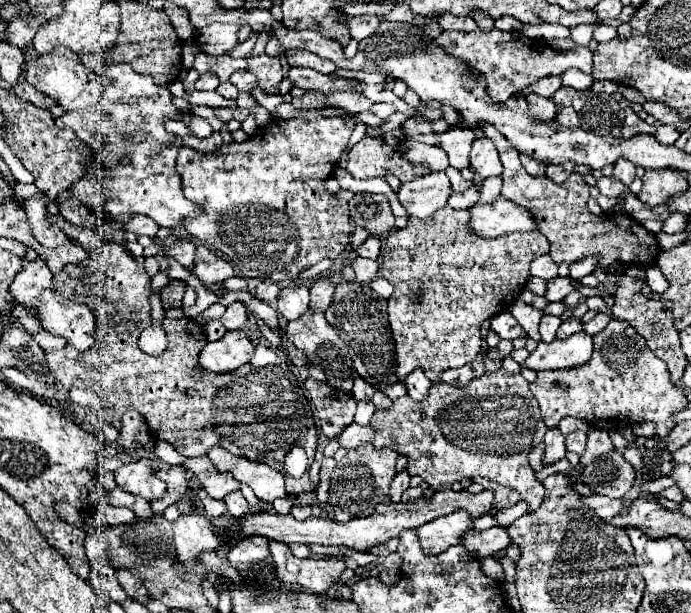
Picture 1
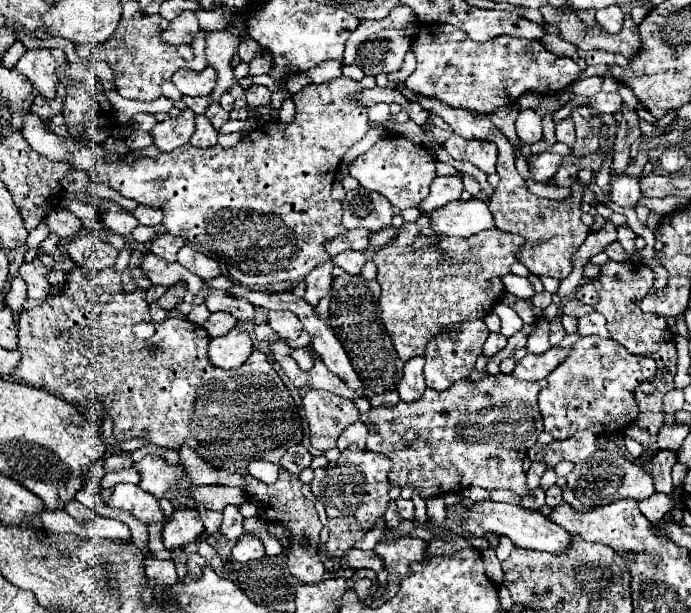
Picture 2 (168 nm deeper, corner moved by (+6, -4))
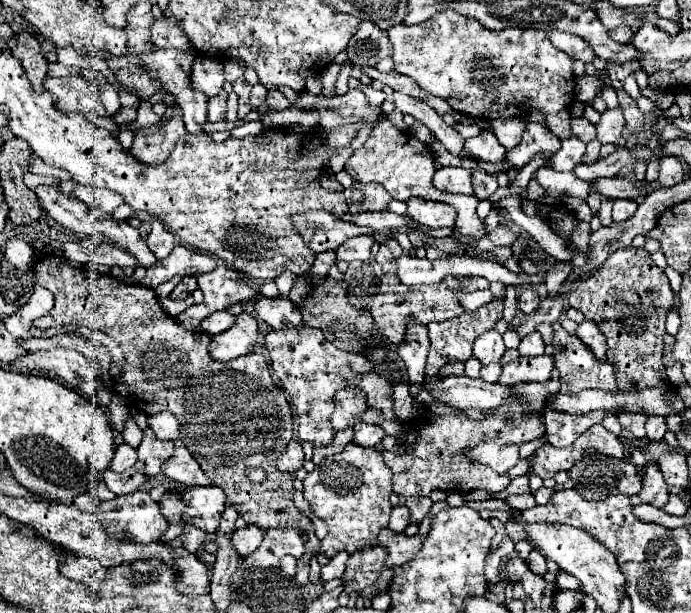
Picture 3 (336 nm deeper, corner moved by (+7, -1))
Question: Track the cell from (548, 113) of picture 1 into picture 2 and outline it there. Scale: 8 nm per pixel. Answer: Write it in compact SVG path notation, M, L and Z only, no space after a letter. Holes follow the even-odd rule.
M519 110L517 136L525 144L535 144L541 140L541 116L535 110Z

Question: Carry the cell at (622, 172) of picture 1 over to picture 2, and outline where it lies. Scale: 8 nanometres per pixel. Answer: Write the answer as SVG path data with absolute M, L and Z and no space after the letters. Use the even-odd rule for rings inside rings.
M613 176L611 178L611 202L623 208L635 208L641 198L639 180L633 176Z

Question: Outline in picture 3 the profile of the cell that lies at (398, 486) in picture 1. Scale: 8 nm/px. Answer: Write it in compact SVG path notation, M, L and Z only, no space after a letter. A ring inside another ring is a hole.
M384 529L378 537L378 543L382 547L386 547L388 557L386 557L386 567L398 567L404 565L408 559L412 559L412 549L420 549L422 547L422 537L414 535L416 539L402 535L392 535L392 531Z

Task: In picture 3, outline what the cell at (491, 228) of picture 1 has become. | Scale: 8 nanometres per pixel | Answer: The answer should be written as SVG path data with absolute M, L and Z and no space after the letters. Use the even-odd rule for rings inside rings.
M412 197L406 201L408 205L408 215L430 227L430 229L440 229L440 227L454 227L454 219L456 219L456 211L446 205L446 203L436 203L436 201L426 201L426 199L418 199Z

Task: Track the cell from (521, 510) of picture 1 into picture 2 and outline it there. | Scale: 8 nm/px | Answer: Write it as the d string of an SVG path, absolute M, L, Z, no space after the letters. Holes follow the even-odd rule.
M541 488L529 490L529 494L525 494L521 498L521 506L523 508L531 508L531 510L539 510L545 504L545 492Z

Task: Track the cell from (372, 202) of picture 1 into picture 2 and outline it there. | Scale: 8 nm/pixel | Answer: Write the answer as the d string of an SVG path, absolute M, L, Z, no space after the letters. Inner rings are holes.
M357 188L347 192L343 204L343 226L347 230L365 228L369 232L381 232L391 224L391 202L377 192Z

